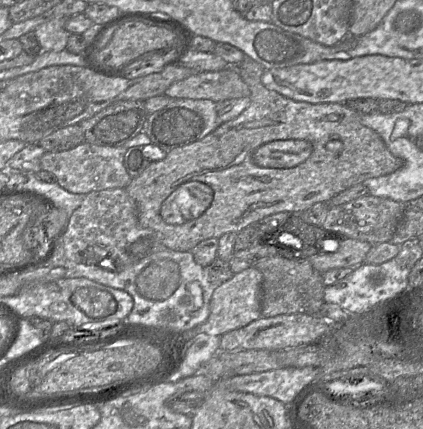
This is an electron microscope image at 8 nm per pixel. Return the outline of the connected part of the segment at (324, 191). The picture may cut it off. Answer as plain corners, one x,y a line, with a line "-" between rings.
249,56
236,67
240,76
250,90
250,106
235,119
220,124
213,132
201,140
170,150
166,157
160,161
151,162
141,175
131,179
125,188
127,193
134,199
138,208
138,222
144,227
159,234
160,243
173,251
191,251
198,243
209,238
219,238
225,233
238,233
246,226
262,218
279,213
288,212
300,214
316,203
329,203
329,201
341,191
365,180
388,175
400,169
404,161
394,155
386,146
378,133
363,125
360,120
361,114
347,107
345,103
321,103
311,104
308,102
294,101
276,91
268,89
262,83
262,76
266,69

